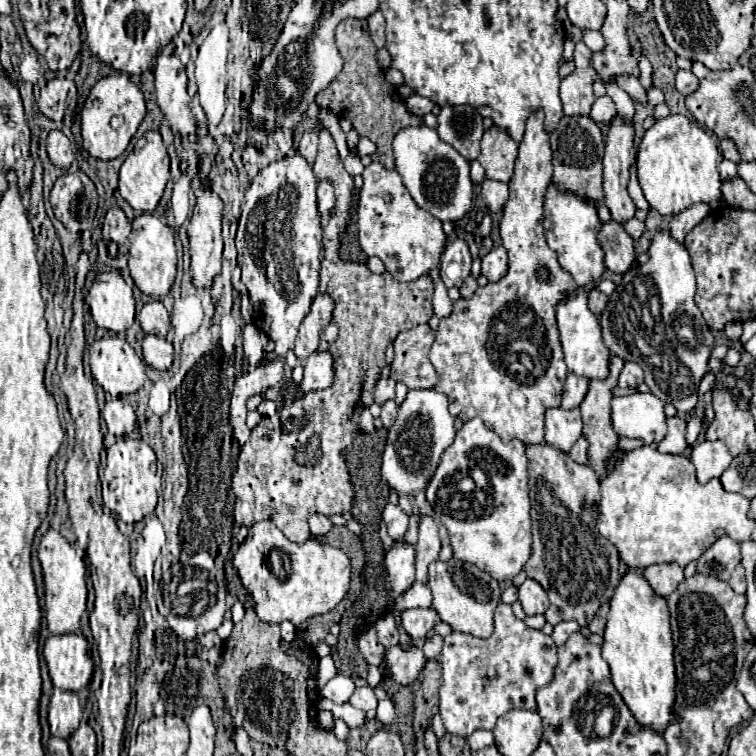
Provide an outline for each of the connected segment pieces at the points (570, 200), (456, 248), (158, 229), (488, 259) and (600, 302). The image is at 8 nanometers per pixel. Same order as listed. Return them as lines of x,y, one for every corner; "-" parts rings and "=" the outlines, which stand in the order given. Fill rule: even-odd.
552,184
552,188
548,188
548,196
544,200
544,210
546,210
546,216
544,216
546,242
558,254
560,266
566,272
570,272
574,282
582,288
598,282
606,268
604,268
604,252
596,242
596,234
602,226
602,222
598,220
596,208
592,204
588,204
586,200
580,200
578,196
558,192
=
454,238
446,244
442,260
440,260
440,276
448,288
452,286
462,286
466,276
470,274
470,248
468,242
462,238
=
142,214
132,222
132,244
128,252
128,270
134,284
150,298
164,298
174,286
176,278
176,248
174,230
154,214
=
504,246
492,248
484,258
482,258
482,274
490,280
496,282
508,272
508,252
=
592,288
592,290
588,292
588,306
590,306
590,310
592,310
596,316
600,316
600,314
604,312
606,304
608,304
608,296
606,296
606,294
598,292
596,288

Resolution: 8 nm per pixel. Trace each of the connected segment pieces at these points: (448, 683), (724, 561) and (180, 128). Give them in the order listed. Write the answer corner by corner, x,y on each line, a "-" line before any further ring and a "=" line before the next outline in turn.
498,604
494,616
494,634
488,640
476,640
464,632
452,632
444,638
442,654
438,658
442,666
442,686
440,686
440,716
448,734
454,736
470,736
474,730
494,730
496,720
514,708
536,710
536,688
548,684
552,680
552,670
558,662
556,644
550,636
540,630
528,628
522,620
512,614
508,604
=
720,536
698,560
696,572
714,576
718,580
730,580
730,574
740,564
740,544
730,536
=
160,54
156,60
156,102
178,136
194,136
196,120
188,108
190,96
186,94
186,70
176,54

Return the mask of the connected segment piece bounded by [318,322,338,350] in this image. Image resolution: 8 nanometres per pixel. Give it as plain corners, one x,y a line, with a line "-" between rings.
330,322
328,328
324,330
322,338
320,338
320,348
318,350
326,350
336,338
338,338
338,324
336,322

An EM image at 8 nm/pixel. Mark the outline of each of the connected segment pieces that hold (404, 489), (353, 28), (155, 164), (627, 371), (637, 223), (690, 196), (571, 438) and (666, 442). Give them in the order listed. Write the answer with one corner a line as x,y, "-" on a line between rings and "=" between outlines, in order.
410,390
402,402
396,422
388,432
386,450
382,456
382,478
398,494
416,494
426,488
436,472
440,454
452,444
456,434
454,418
448,412
448,396
436,390
=
342,20
336,28
336,46
344,60
342,72
336,76
334,82
328,84
322,92
316,94
316,104
330,108
336,116
346,116
352,120
352,126
360,132
360,136
370,138
378,146
378,154
382,164
392,170
394,168
394,154
392,154
392,140
394,136
406,126
422,126
422,118
412,116
404,100
400,100
396,88
386,82
384,70
376,60
376,46
368,34
366,20
=
150,130
134,144
134,150
124,160
124,164
120,168
118,192
134,210
152,212
158,206
160,198
162,198
164,186
166,186
166,182
170,178
168,172
170,172
170,158
168,158
166,146
162,142
162,136
160,136
160,132
=
626,362
620,372
618,386
620,388
636,388
642,382
644,382
644,370
636,362
=
632,218
632,220
628,220
628,224
624,224
624,230
626,230
634,240
640,240
642,234
644,234
644,230
646,230
646,226
644,226
642,220
=
670,114
668,118
656,120
656,124
646,130
638,146
638,182
648,204
662,216
674,216
698,202
706,202
712,204
712,208
718,208
722,202
718,174
720,158
718,142
712,136
708,136
696,122
690,122
686,116
=
548,408
546,412
546,426
544,426
544,440
562,452
570,452
572,444
582,434
582,418
580,408
=
672,416
666,420
666,424
668,424
668,434
658,444
658,450
666,454
682,454
688,446
686,444
686,420
680,416

